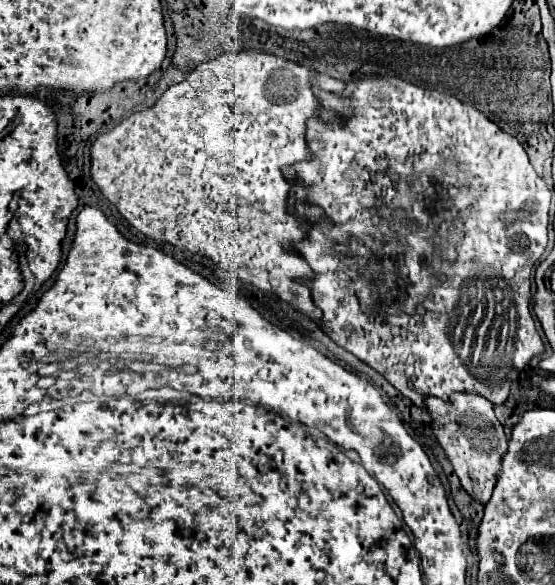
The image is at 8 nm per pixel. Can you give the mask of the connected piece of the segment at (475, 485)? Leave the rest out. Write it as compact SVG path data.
M467 392L453 394L449 402L443 402L439 398L427 398L425 404L433 418L433 432L447 452L447 458L451 460L463 490L481 504L487 504L487 500L491 500L495 480L499 478L501 458L507 452L507 436L493 414L493 404L487 402L487 398L483 396Z

